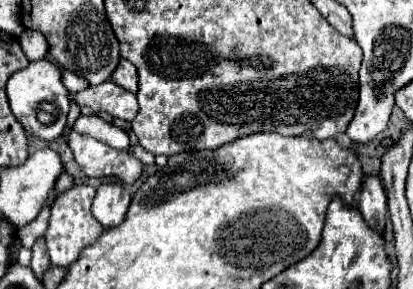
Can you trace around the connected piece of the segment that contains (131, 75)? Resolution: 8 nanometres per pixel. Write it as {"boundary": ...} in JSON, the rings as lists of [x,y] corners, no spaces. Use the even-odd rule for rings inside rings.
{"boundary":[[[121,60],[119,66],[115,68],[113,76],[111,76],[111,82],[113,84],[117,82],[127,92],[135,94],[137,92],[137,70],[135,70],[135,66],[131,62],[127,62],[127,60]]]}

